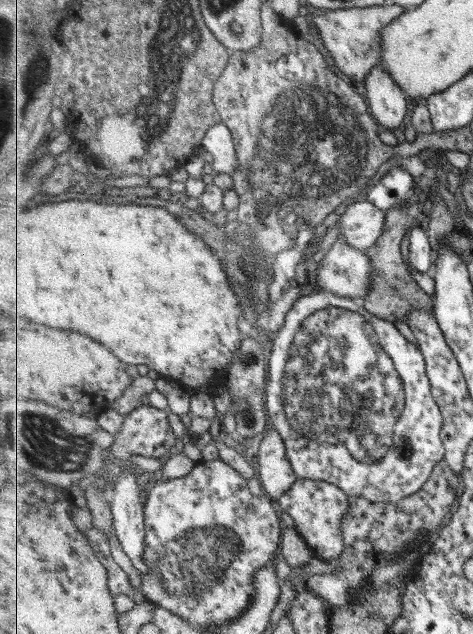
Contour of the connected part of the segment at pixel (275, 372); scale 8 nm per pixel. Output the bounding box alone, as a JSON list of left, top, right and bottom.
[266,291,445,503]

